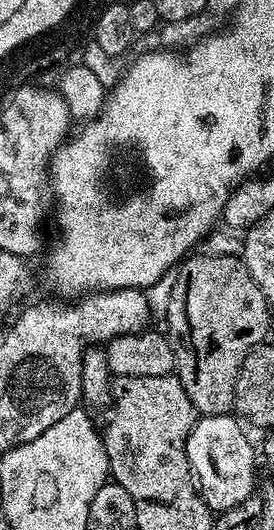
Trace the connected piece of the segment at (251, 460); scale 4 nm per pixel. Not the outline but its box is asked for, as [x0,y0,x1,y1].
[186,414,258,512]

